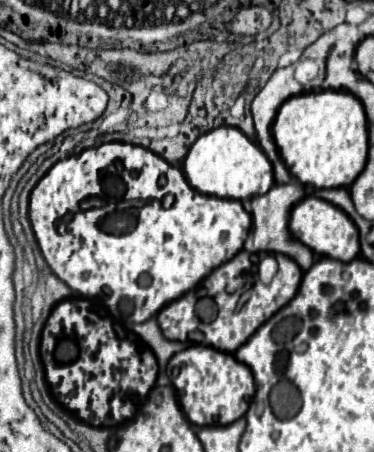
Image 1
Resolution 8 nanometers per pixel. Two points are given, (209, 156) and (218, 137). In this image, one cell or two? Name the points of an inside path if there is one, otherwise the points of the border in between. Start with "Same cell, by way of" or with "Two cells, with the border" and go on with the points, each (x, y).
Same cell, by way of (213, 147)

